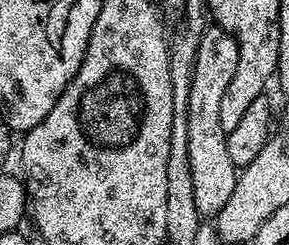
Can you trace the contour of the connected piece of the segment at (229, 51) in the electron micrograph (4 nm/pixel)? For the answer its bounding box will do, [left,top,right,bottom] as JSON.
[187,26,239,217]

